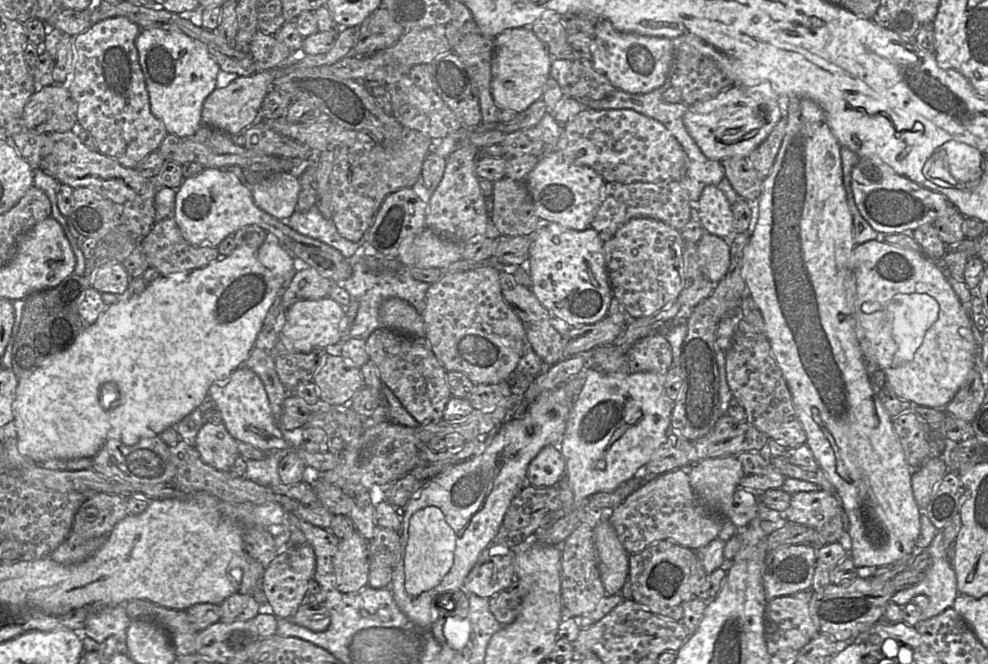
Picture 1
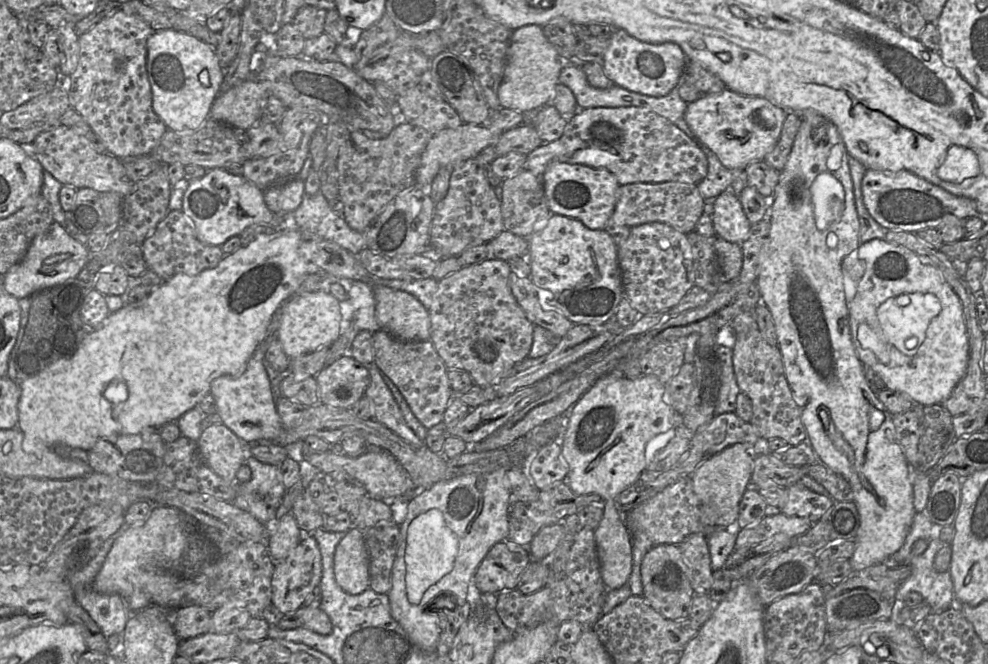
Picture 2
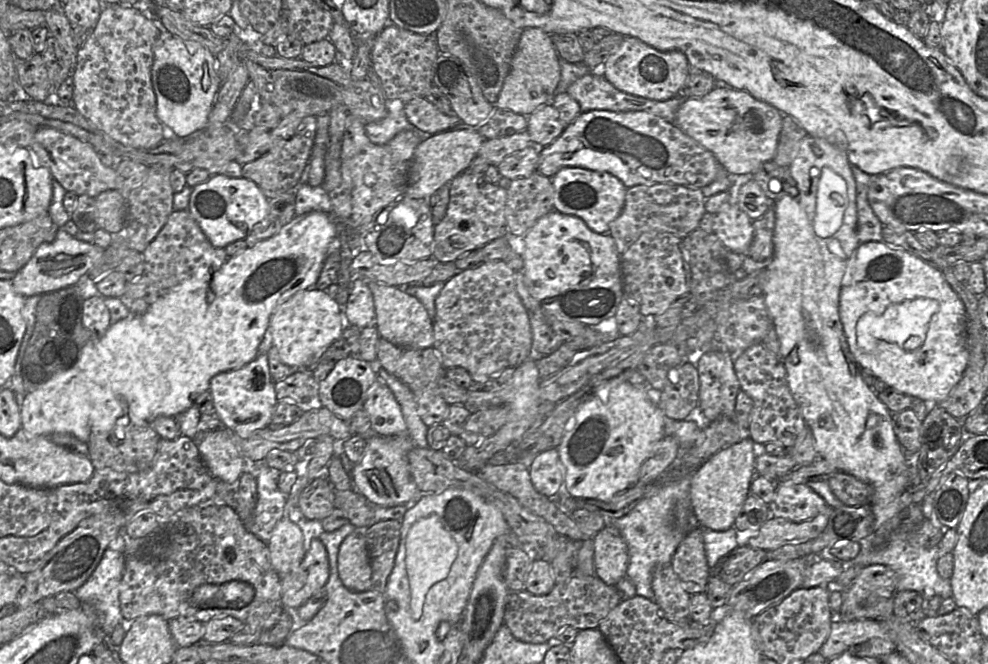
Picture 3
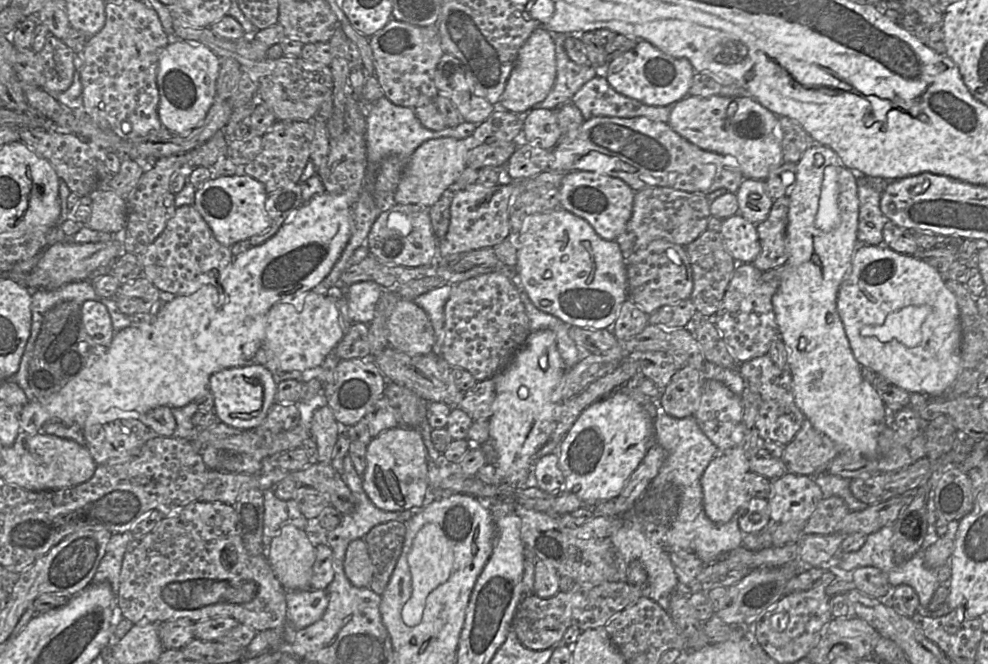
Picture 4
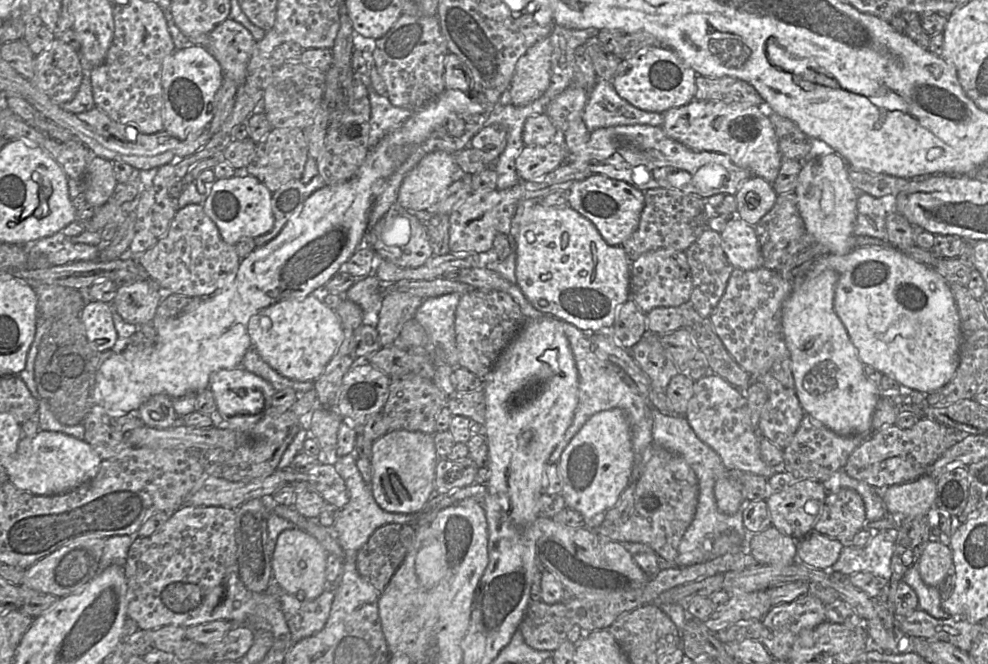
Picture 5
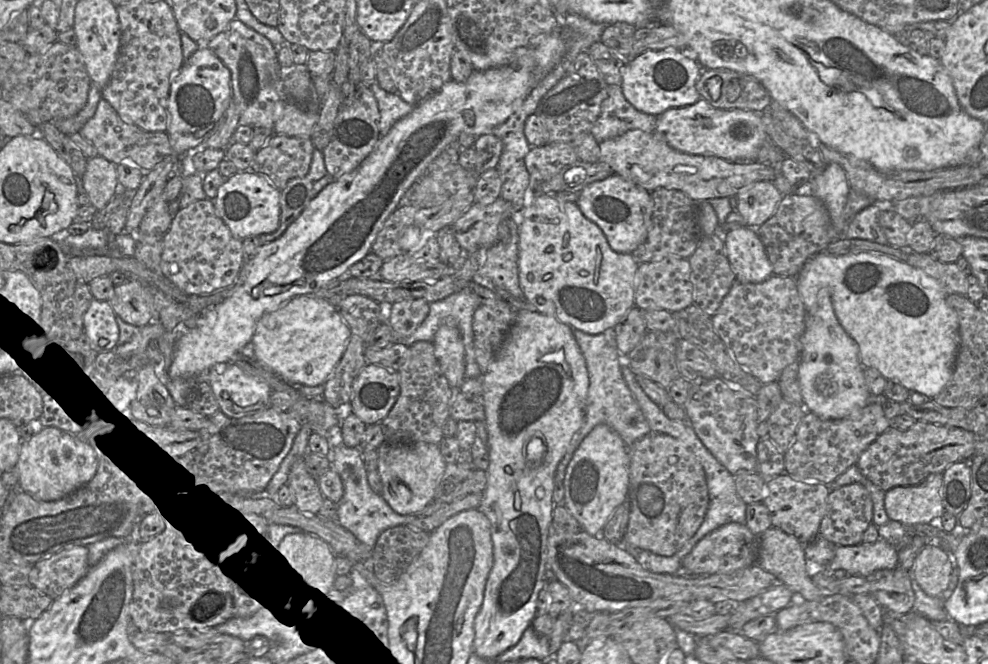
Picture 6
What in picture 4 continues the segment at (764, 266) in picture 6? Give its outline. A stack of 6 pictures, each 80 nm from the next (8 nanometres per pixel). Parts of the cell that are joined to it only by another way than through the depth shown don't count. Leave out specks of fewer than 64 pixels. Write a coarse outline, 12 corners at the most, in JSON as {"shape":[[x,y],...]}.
{"shape":[[740,213],[722,220],[720,234],[737,263],[761,251],[756,225]]}

